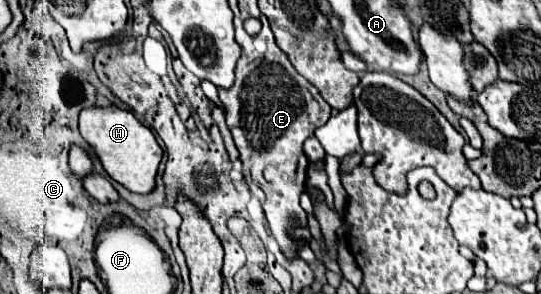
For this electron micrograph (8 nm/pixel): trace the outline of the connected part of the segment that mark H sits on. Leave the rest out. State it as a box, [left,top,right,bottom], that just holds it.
[79,105,163,193]

